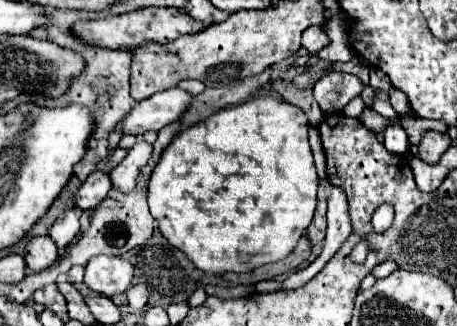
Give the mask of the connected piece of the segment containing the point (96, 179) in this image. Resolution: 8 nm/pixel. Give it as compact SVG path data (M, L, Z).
M96 169L80 187L80 191L76 193L76 205L80 209L92 209L96 207L112 189L112 181L110 181L110 173L104 173L100 169Z

